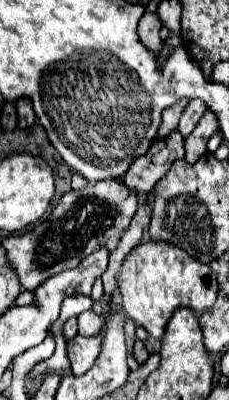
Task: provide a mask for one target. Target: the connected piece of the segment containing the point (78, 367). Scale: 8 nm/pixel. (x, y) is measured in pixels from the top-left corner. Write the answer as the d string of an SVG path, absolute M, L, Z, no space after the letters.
M101 329L101 333L91 335L91 337L77 335L75 339L71 339L67 343L67 347L69 347L69 359L71 359L71 365L73 365L71 367L73 375L83 375L83 373L87 373L93 367L97 355L101 353L101 339L105 337L103 333L105 331Z

